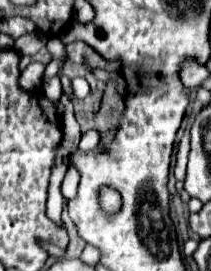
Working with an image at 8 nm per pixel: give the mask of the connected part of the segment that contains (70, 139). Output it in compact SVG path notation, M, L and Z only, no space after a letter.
M62 92L61 104L64 107L64 114L62 117L64 136L62 145L70 154L73 149L78 148L81 139L81 130L74 116L73 104L64 92Z

